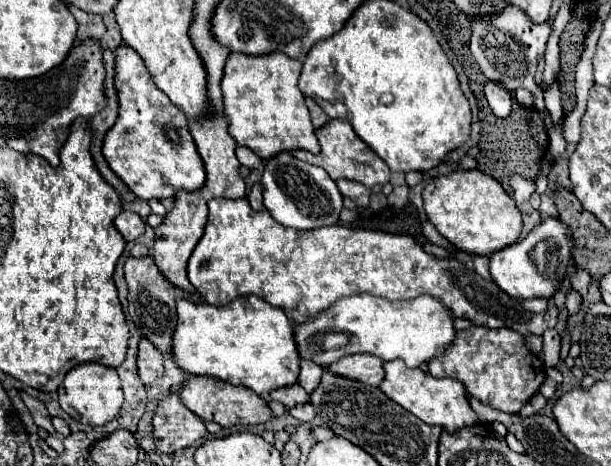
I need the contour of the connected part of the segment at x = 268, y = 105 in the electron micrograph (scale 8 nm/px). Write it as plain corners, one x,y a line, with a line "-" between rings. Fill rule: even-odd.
231,53
227,57
221,89
225,99
225,115
229,117
229,133
237,145
249,147
261,159
295,149
319,153
319,141
315,137
303,93
298,87
301,67
303,63
299,59
289,59
283,53

